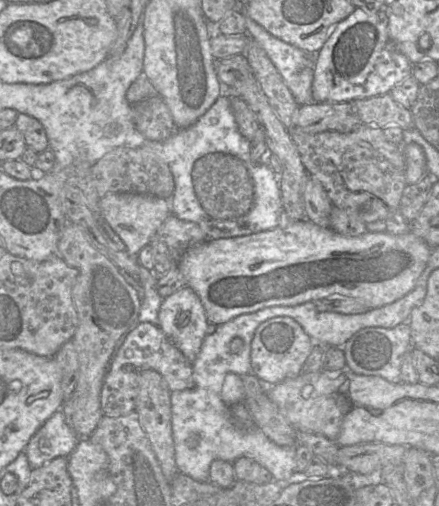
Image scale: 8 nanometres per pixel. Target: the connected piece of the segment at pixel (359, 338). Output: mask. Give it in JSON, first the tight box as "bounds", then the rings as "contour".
{"bounds":[342,323,412,383],"contour":[[[402,323],[394,328],[365,328],[352,336],[342,347],[346,369],[357,374],[377,376],[390,383],[401,383],[400,366],[412,347],[410,327]]]}

